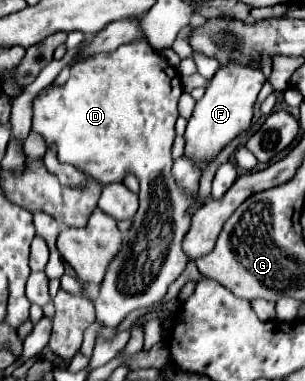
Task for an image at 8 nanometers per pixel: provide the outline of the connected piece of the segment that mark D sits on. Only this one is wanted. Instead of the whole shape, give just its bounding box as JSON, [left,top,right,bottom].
[31,40,199,340]

